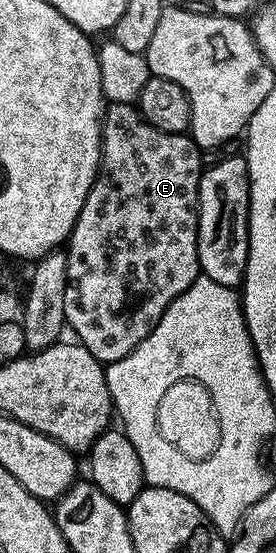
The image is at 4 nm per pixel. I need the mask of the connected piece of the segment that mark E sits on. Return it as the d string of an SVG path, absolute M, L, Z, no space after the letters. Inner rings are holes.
M115 103L109 106L106 106L105 114L103 116L103 122L101 124L101 165L97 168L97 180L91 185L89 190L89 196L87 201L83 205L83 209L79 213L77 218L77 223L73 227L73 232L69 235L67 240L67 250L65 251L65 256L67 257L67 277L69 278L68 283L65 284L65 292L63 293L63 313L65 314L65 321L68 327L68 330L71 332L74 331L76 338L89 350L89 352L96 357L99 362L103 365L108 365L119 361L123 357L127 357L127 353L131 353L135 348L138 347L143 340L151 333L151 329L159 321L161 314L167 309L167 305L171 305L171 301L175 301L175 297L179 297L179 293L183 293L189 288L194 281L197 280L199 274L199 264L197 261L197 190L201 184L201 155L202 148L198 147L196 143L193 142L192 138L188 134L182 133L176 135L175 133L167 133L166 131L160 131L152 127L148 121L142 118L140 111L137 110L136 106L132 103Z

